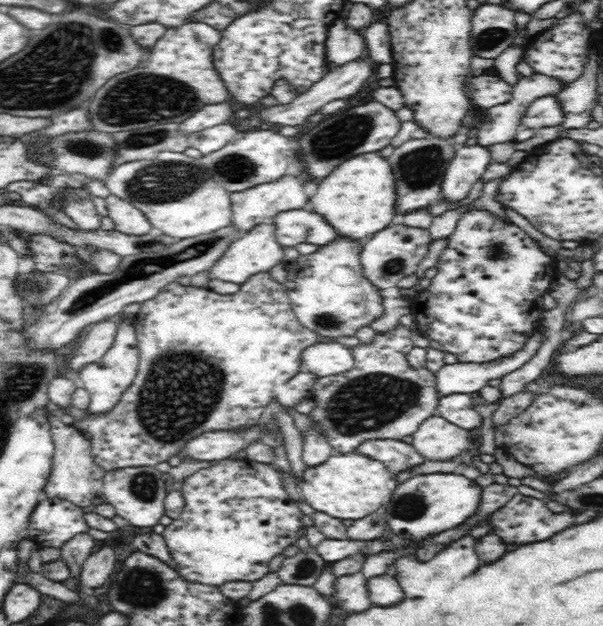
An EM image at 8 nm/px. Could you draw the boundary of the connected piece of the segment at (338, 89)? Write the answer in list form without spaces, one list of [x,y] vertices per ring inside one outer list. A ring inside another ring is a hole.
[[[352,59],[344,65],[340,65],[330,71],[324,79],[315,82],[306,93],[302,95],[297,95],[297,97],[288,103],[288,105],[274,105],[274,107],[266,107],[264,111],[260,111],[260,119],[262,122],[266,123],[278,123],[278,125],[292,125],[298,126],[303,125],[307,118],[310,117],[313,113],[320,111],[320,109],[334,101],[336,99],[345,99],[357,94],[364,85],[364,81],[370,79],[372,73],[374,73],[374,67],[368,59]]]

